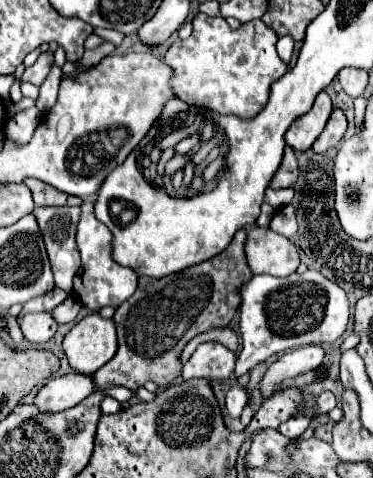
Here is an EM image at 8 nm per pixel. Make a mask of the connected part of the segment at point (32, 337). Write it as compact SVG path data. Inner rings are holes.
M31 313L25 315L21 321L21 331L25 335L25 339L33 345L43 345L47 343L59 329L59 323L55 321L53 313Z

